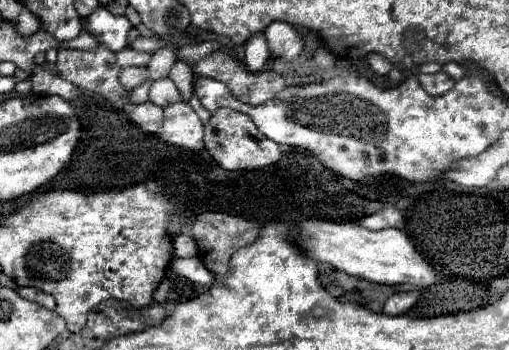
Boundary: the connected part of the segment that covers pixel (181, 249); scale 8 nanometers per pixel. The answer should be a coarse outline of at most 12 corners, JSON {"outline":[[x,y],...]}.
{"outline":[[189,235],[175,237],[175,257],[195,257],[197,243]]}

